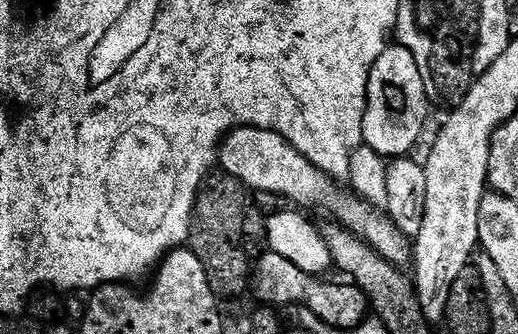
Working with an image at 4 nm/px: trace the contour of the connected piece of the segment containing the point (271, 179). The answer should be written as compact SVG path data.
M234 128L225 135L218 149L218 164L227 176L238 178L253 193L269 192L283 196L285 200L301 209L321 208L329 212L331 219L341 224L348 232L363 240L386 262L397 266L411 261L414 248L409 237L398 230L393 220L389 220L381 209L375 208L351 191L343 192L341 185L327 176L318 166L314 166L282 134L261 128Z

